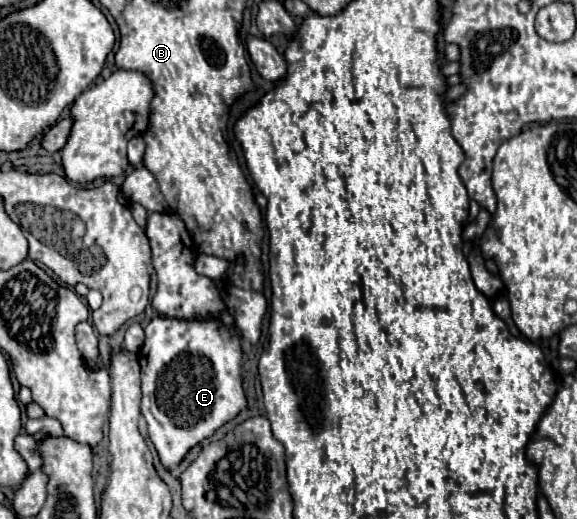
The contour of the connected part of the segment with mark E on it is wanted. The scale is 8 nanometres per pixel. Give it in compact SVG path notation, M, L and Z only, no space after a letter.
M154 317L146 325L146 341L140 349L142 391L150 391L150 411L162 425L162 437L154 443L164 469L176 469L188 451L212 437L222 425L246 409L242 389L240 339L220 321L178 321Z

